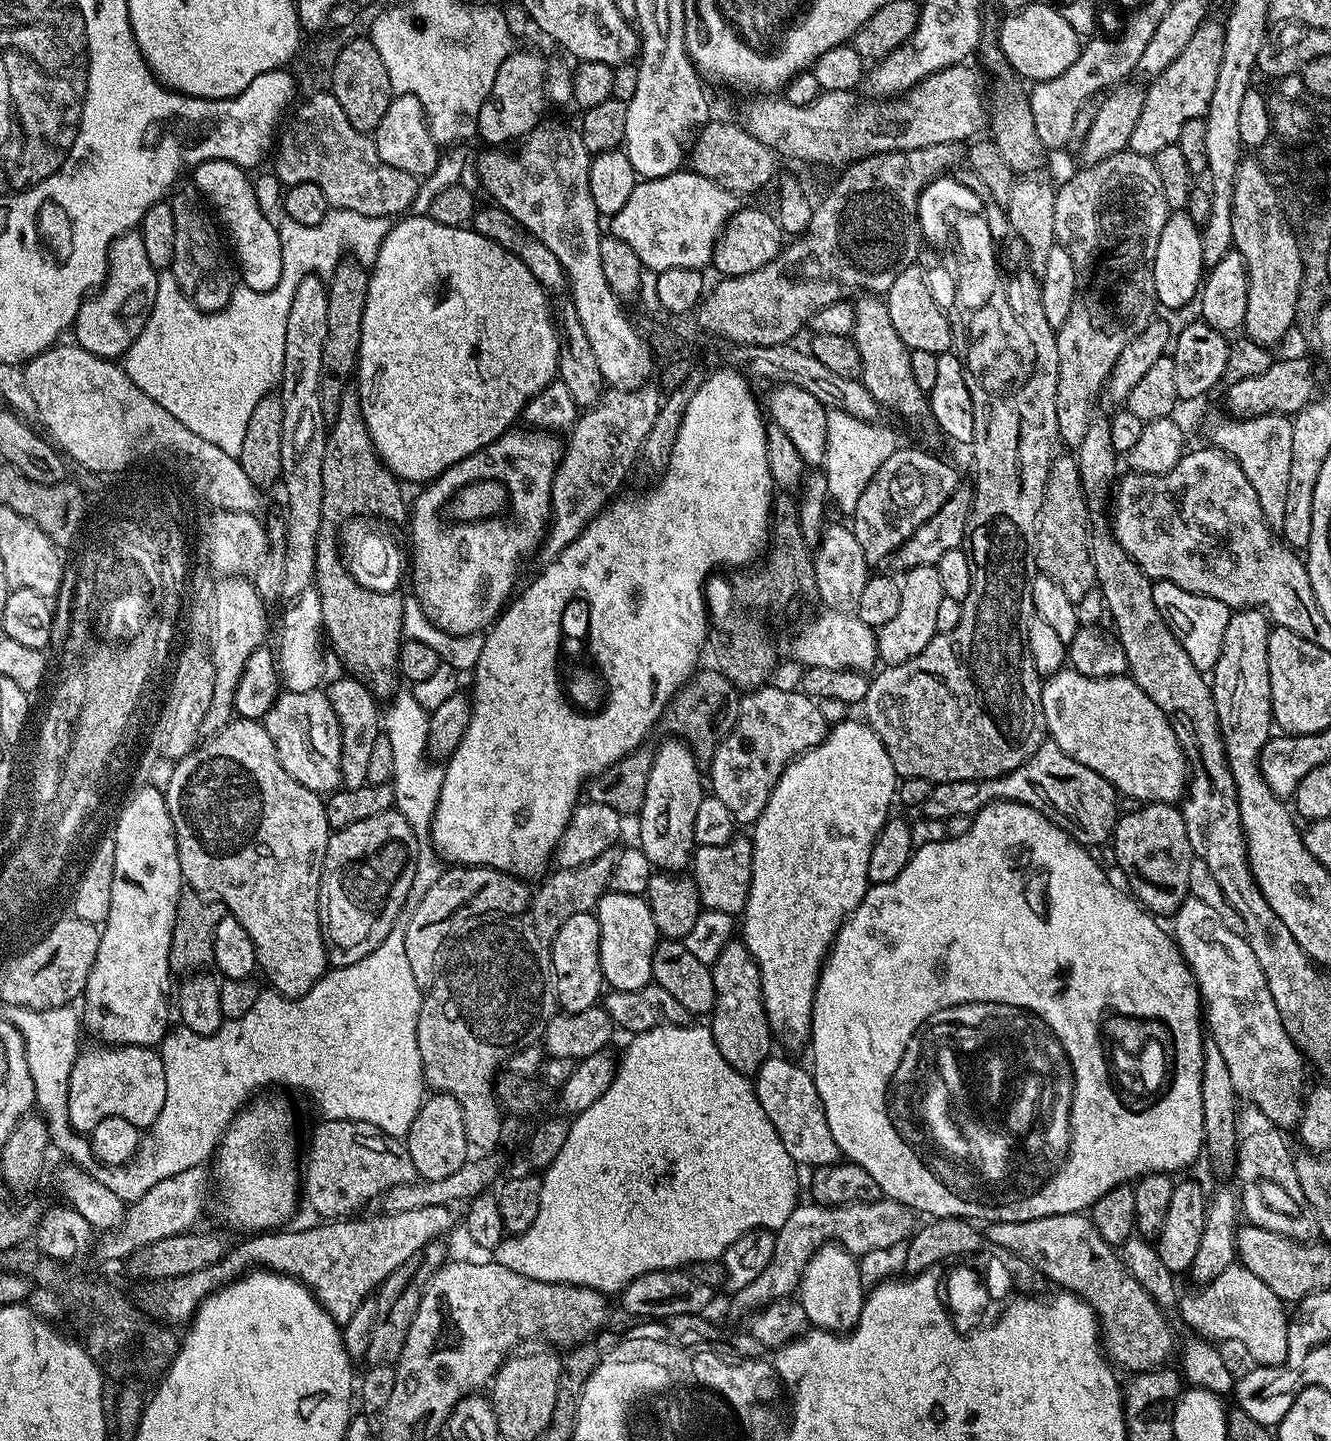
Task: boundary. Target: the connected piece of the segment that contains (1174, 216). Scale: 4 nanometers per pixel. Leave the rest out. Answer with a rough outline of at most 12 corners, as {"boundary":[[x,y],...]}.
{"boundary":[[1173,211],[1154,250],[1161,309],[1197,299],[1206,276],[1201,225]]}

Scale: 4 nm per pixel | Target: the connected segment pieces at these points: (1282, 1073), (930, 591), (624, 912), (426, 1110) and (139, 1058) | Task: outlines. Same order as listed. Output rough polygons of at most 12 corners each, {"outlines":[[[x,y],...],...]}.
{"outlines":[[[1247,940],[1180,947],[1230,1082],[1282,1130],[1305,1057]],[[936,565],[900,580],[898,615],[876,632],[885,665],[926,650],[944,597]],[[643,896],[596,903],[605,985],[653,983],[658,933]],[[449,1092],[420,1105],[406,1143],[421,1181],[470,1156],[464,1111]],[[143,1044],[86,1047],[70,1072],[69,1122],[151,1129],[166,1066]]]}

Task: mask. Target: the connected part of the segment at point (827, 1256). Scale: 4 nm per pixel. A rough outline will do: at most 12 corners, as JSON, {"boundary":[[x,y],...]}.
{"boundary":[[823,1244],[798,1303],[812,1328],[847,1334],[866,1295],[857,1257]]}

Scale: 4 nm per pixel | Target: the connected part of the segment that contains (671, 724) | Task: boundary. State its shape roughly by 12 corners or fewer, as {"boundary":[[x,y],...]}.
{"boundary":[[719,670],[681,686],[659,731],[708,762],[738,722],[742,692]]}

